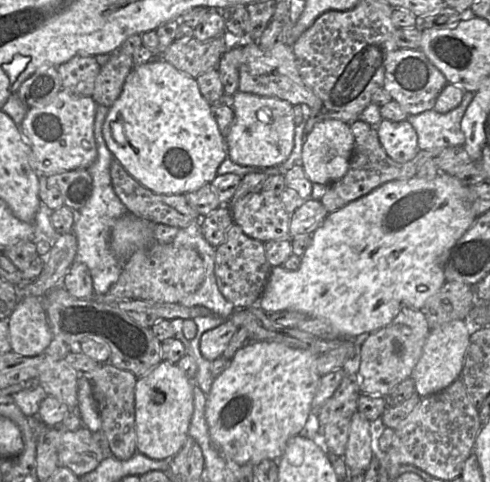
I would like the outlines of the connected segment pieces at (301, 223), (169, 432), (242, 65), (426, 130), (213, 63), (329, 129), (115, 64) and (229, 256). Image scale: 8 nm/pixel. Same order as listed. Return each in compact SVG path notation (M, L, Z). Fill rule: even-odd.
M308 199L290 217L289 234L291 239L298 234L312 234L325 220L328 212L320 200Z
M162 360L135 385L137 451L156 460L172 459L188 437L194 411L194 384L177 364Z
M258 43L239 46L242 60L239 63L238 91L265 97L276 97L290 102L292 105L306 104L312 110L320 110L322 101L301 78L293 45L277 43L272 48L262 49Z
M465 91L459 106L447 113L439 113L432 109L409 115L406 120L418 134L418 149L464 146L465 136L461 129L461 121L474 96L474 92Z
M221 34L206 41L194 38L187 42L173 41L161 57L177 70L197 78L209 70L217 69L226 51L224 34Z
M325 119L315 124L302 146L301 161L307 178L312 183L329 185L343 178L349 169L355 147L350 124L338 119Z
M120 50L110 52L109 60L101 66L91 95L97 105L110 107L120 96L124 83L134 68L132 56Z
M233 223L223 242L216 247L215 254L215 277L222 295L236 308L258 303L272 268L265 256L264 243L247 236L239 225Z

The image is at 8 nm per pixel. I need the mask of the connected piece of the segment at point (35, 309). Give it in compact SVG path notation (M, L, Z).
M42 298L19 300L8 317L11 351L25 357L43 353L53 340Z

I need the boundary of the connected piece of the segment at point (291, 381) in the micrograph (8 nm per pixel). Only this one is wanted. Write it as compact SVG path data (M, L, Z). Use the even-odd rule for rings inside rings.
M255 340L235 353L225 371L214 378L206 397L210 437L226 458L239 465L256 465L265 459L279 460L288 440L303 431L322 377L316 366L318 354L278 342Z

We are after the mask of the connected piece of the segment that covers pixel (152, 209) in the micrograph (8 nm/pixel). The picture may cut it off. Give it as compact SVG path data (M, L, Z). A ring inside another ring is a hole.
M113 155L110 162L110 176L113 189L127 212L139 218L153 223L183 228L204 217L188 204L184 194L158 194L144 187L126 171Z

